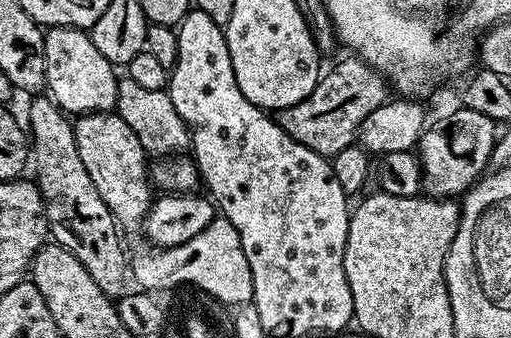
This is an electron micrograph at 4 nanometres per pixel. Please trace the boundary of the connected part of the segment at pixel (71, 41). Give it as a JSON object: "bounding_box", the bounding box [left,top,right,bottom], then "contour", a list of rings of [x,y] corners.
{"bounding_box":[43,26,118,114],"contour":[[[59,26],[45,32],[43,42],[45,59],[45,88],[62,112],[84,114],[86,112],[112,112],[117,107],[118,73],[115,65],[95,50],[92,35],[83,28]]]}

